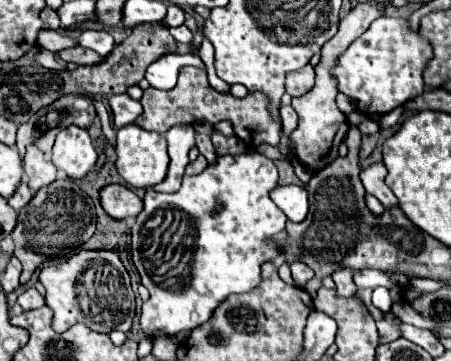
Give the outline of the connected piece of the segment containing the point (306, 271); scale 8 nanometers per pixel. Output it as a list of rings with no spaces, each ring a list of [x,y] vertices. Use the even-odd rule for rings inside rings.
[[[292,263],[290,269],[292,269],[292,277],[294,277],[298,287],[304,287],[304,283],[314,277],[314,271],[310,271],[310,267],[306,267],[306,263],[304,265],[302,263]]]

